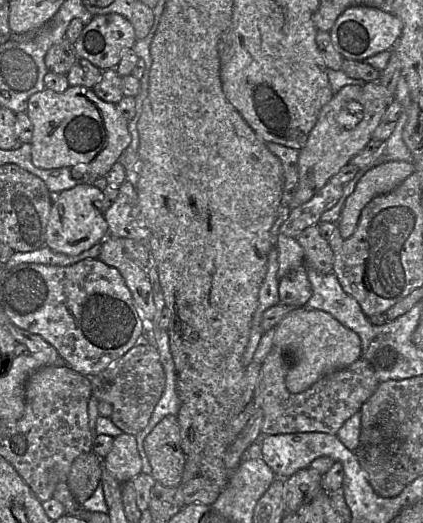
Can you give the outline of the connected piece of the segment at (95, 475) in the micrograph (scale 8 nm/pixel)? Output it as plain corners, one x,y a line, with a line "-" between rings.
88,452
78,456
71,465
67,485
73,497
83,504
101,482
102,459

